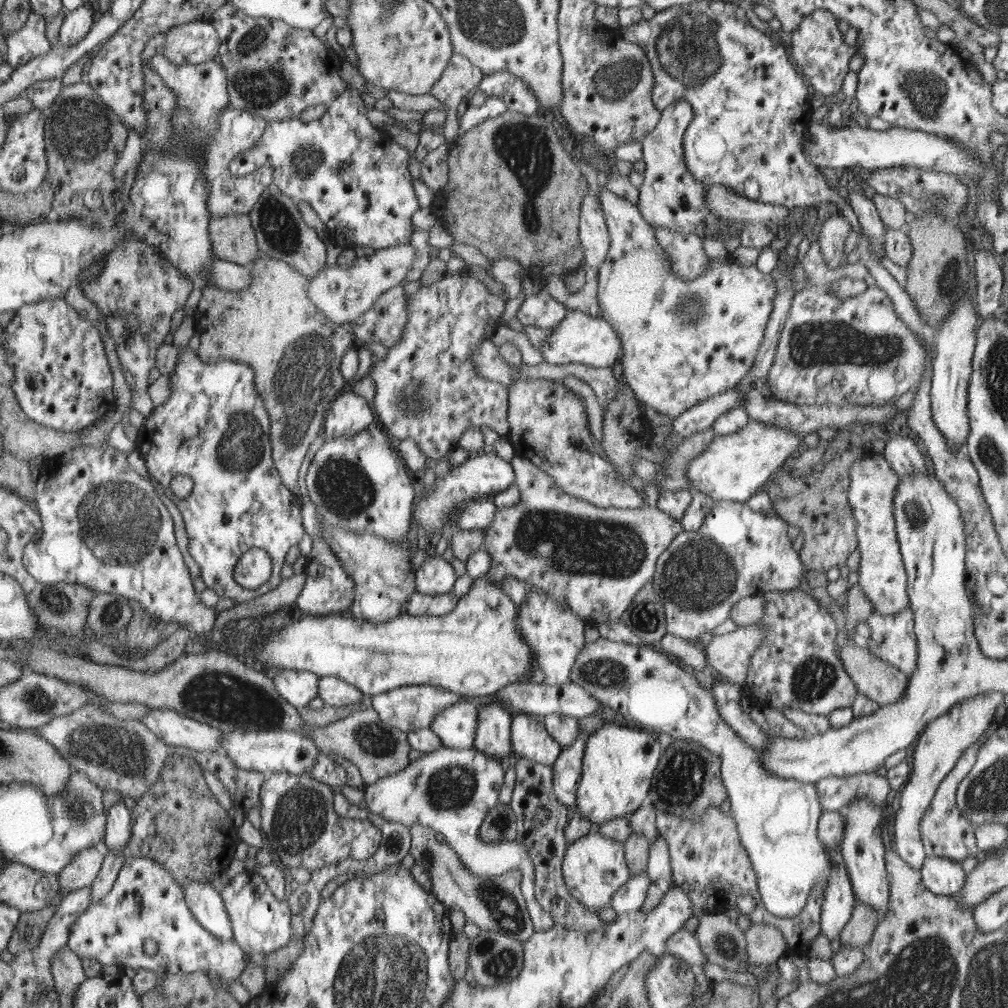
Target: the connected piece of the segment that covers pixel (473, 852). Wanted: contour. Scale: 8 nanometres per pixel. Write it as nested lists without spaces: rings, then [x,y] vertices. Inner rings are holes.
[[[443,746],[434,752],[424,753],[418,760],[410,761],[405,769],[397,773],[381,778],[374,784],[365,784],[364,807],[372,812],[372,817],[381,817],[409,828],[412,825],[426,826],[442,834],[465,863],[467,870],[484,880],[493,880],[495,876],[514,868],[522,870],[522,896],[535,932],[548,932],[556,922],[553,914],[537,901],[535,866],[526,846],[516,840],[486,843],[479,836],[486,814],[500,803],[499,794],[504,777],[500,761],[476,747],[458,750]]]

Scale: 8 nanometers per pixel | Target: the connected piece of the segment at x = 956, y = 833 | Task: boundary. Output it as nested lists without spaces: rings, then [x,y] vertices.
[[[984,732],[982,737],[979,737],[979,740],[964,751],[964,754],[958,759],[955,768],[942,779],[936,789],[934,798],[930,801],[930,806],[927,806],[922,822],[920,822],[921,841],[924,845],[926,857],[940,856],[961,862],[968,856],[980,854],[975,839],[975,825],[970,823],[957,807],[957,786],[974,766],[980,744],[984,744],[989,736],[989,732]]]

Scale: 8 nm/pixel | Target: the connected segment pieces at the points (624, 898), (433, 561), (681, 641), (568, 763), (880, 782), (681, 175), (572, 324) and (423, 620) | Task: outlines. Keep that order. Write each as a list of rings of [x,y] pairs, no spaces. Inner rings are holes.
[[[647,870],[630,877],[630,880],[617,892],[611,900],[611,907],[617,914],[630,914],[643,908],[651,882]]]
[[[429,556],[416,571],[417,593],[440,595],[452,592],[457,578],[448,556]]]
[[[666,633],[660,642],[663,652],[674,659],[678,665],[694,670],[703,670],[707,657],[702,649],[698,649],[688,639]]]
[[[582,733],[570,745],[562,748],[553,764],[553,791],[556,798],[568,806],[577,806],[576,795],[582,774],[586,736]]]
[[[876,771],[822,778],[815,783],[815,787],[823,811],[843,811],[852,801],[864,797],[882,807],[891,788],[887,777],[878,775]]]
[[[680,101],[676,102],[676,104],[670,104],[668,108],[661,112],[661,117],[655,130],[652,130],[652,133],[649,133],[641,142],[646,171],[643,174],[643,183],[639,188],[639,202],[636,206],[640,210],[644,220],[654,227],[655,230],[656,226],[663,226],[672,232],[698,234],[699,237],[702,237],[703,234],[718,234],[718,232],[722,232],[722,230],[728,228],[729,233],[727,235],[733,234],[732,221],[710,214],[710,210],[706,206],[707,185],[697,181],[695,176],[691,175],[687,169],[682,140],[684,139],[684,133],[688,129],[688,125],[692,123],[693,116],[693,110],[690,108],[688,102]]]
[[[568,310],[539,351],[547,363],[555,365],[574,362],[595,368],[617,369],[618,357],[622,353],[620,339],[617,330],[603,317],[593,317],[581,310]]]
[[[485,573],[483,576],[480,576],[480,578],[474,579],[474,584],[472,584],[470,592],[459,599],[457,608],[442,617],[432,617],[429,615],[424,617],[403,615],[400,618],[394,618],[392,621],[387,621],[386,623],[370,623],[363,619],[344,618],[344,616],[324,616],[324,618],[317,618],[315,614],[306,614],[306,618],[304,618],[304,620],[303,618],[299,618],[293,624],[290,624],[290,626],[274,631],[272,635],[260,637],[260,647],[256,649],[254,656],[259,658],[260,662],[264,664],[264,668],[268,672],[297,670],[311,672],[311,674],[316,674],[319,678],[326,676],[340,678],[342,681],[357,687],[362,694],[370,695],[371,697],[390,692],[390,690],[396,690],[400,688],[400,686],[416,685],[441,687],[460,695],[460,697],[480,697],[496,694],[496,692],[504,689],[510,684],[527,681],[528,678],[530,678],[530,674],[532,674],[531,668],[533,667],[533,654],[531,654],[529,646],[526,644],[526,641],[523,640],[521,632],[519,632],[518,608],[515,606],[514,602],[512,602],[510,597],[508,597],[501,588],[498,588],[494,582],[490,582],[490,576]]]

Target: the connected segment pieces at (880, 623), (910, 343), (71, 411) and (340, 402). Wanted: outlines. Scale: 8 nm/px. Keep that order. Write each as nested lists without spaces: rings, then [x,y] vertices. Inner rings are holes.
[[[909,607],[896,616],[872,614],[867,620],[871,635],[864,644],[874,656],[900,669],[909,678],[917,669],[919,657],[912,616]]]
[[[817,240],[811,242],[802,264],[809,284],[793,296],[772,366],[765,376],[771,399],[791,402],[798,406],[884,406],[906,394],[912,385],[919,382],[925,364],[928,361],[932,364],[936,346],[928,349],[920,343],[920,338],[917,338],[896,314],[890,297],[876,284],[863,262],[831,269]],[[846,277],[863,280],[867,289],[854,298],[838,298],[829,288],[834,281]]]
[[[63,298],[46,299],[45,301],[38,301],[34,304],[21,306],[16,310],[16,315],[5,327],[5,348],[8,364],[15,372],[15,379],[13,380],[13,389],[15,397],[17,398],[20,408],[24,411],[24,414],[34,422],[37,427],[47,426],[49,429],[61,430],[64,432],[78,433],[82,428],[90,426],[96,418],[100,419],[102,414],[106,414],[110,408],[115,408],[117,398],[112,391],[112,368],[108,364],[108,358],[104,354],[104,344],[100,340],[100,332],[96,330],[96,325],[92,326],[88,320],[82,320],[80,318],[80,312],[76,312],[75,308],[70,308]]]
[[[347,390],[346,394],[338,396],[325,418],[325,438],[351,436],[358,434],[377,422],[376,412],[372,404],[360,394]]]

